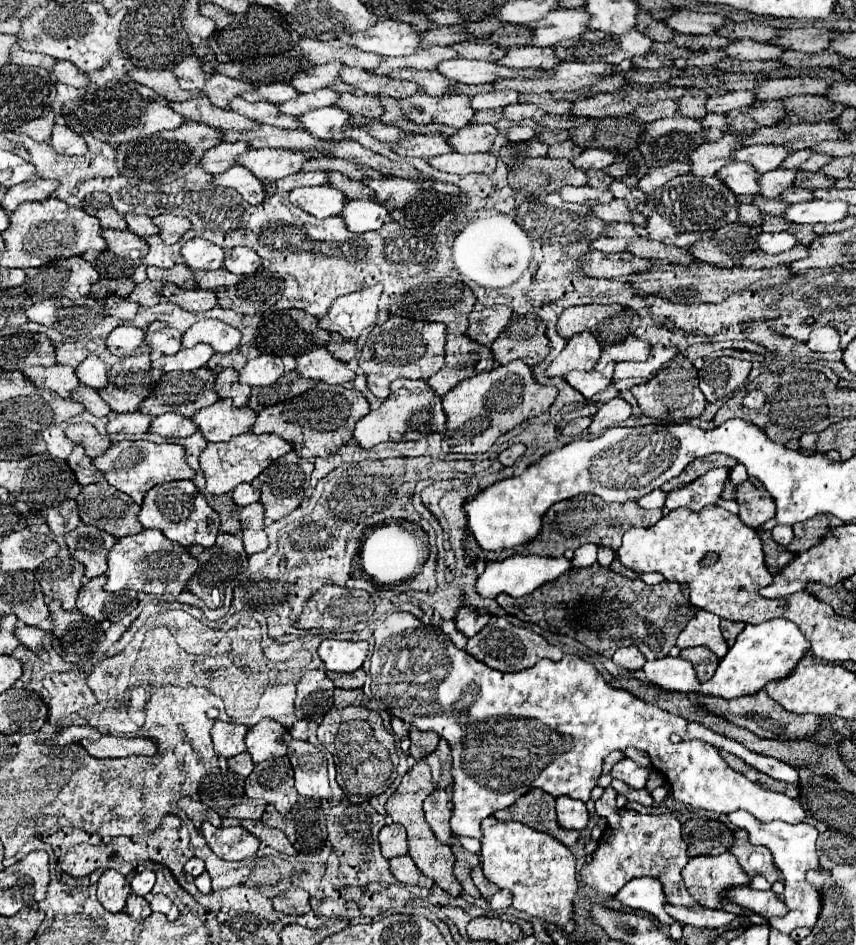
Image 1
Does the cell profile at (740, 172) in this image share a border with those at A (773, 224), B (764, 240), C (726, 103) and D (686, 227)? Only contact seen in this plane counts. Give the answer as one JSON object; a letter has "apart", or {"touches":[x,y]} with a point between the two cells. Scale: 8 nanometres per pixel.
{"A":"apart","B":"apart","C":"apart","D":{"touches":[726,185]}}

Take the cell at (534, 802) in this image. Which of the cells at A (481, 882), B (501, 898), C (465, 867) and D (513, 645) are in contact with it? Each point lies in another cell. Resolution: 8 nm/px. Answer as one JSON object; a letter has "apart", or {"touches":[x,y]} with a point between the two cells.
{"A":"apart","B":"apart","C":"apart","D":"apart"}

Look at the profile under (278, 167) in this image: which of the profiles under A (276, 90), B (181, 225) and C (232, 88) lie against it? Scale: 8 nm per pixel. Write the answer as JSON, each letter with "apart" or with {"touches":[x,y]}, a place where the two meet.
{"A":"apart","B":"apart","C":"apart"}

